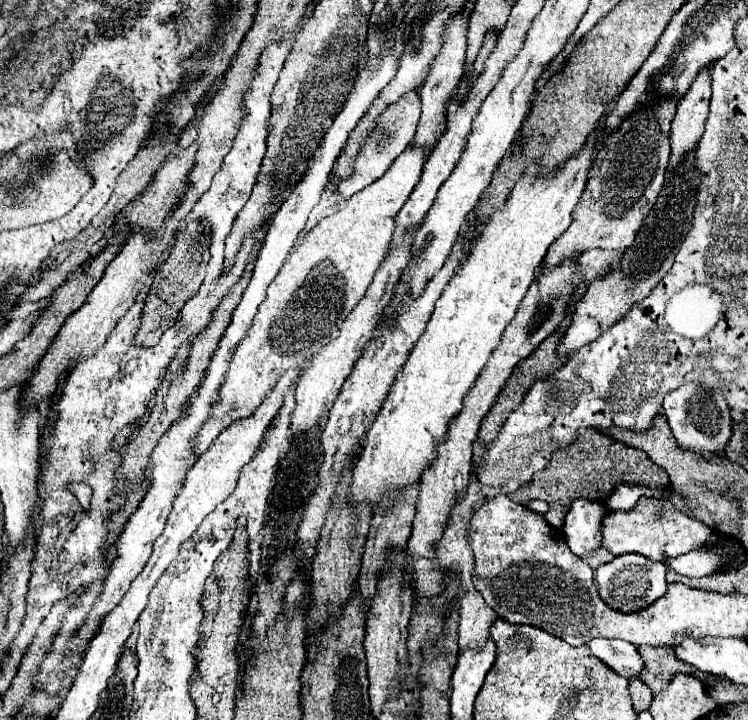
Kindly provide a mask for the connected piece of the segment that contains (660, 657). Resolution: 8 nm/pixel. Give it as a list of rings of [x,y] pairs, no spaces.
[[[639,647],[639,653],[645,661],[641,681],[653,691],[653,695],[659,695],[663,689],[667,689],[671,679],[679,673],[697,675],[705,685],[705,689],[713,685],[713,675],[699,673],[697,669],[691,669],[691,665],[677,661],[675,651],[671,647]]]

